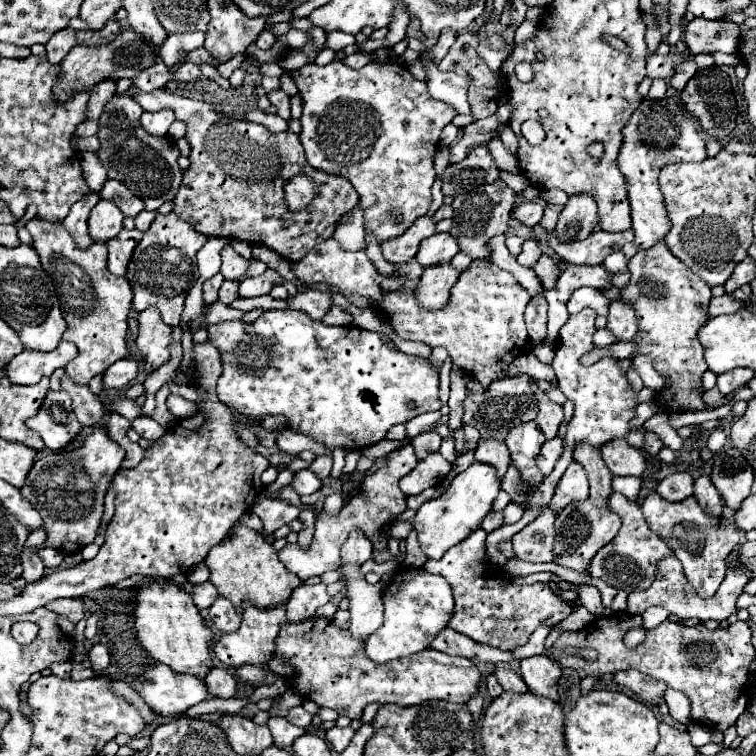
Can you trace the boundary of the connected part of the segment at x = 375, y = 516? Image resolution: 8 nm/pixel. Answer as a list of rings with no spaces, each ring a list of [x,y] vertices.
[[[404,445],[398,451],[394,451],[386,463],[386,467],[378,469],[376,473],[368,475],[362,483],[360,493],[356,493],[354,497],[350,497],[344,507],[340,509],[340,513],[330,515],[326,511],[322,511],[316,517],[316,531],[314,531],[314,539],[312,543],[304,549],[298,543],[286,543],[286,547],[278,553],[280,561],[286,565],[286,569],[294,575],[300,577],[300,581],[306,581],[314,575],[324,575],[326,571],[334,571],[342,567],[342,557],[340,557],[340,547],[346,543],[350,531],[360,529],[368,539],[372,539],[372,535],[384,531],[404,509],[406,509],[406,495],[400,491],[398,481],[408,475],[414,467],[416,467],[418,459],[414,455],[412,445]]]

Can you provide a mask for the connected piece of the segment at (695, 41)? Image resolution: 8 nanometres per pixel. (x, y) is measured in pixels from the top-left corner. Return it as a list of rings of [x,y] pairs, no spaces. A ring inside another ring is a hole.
[[[692,19],[684,27],[684,41],[692,55],[698,53],[736,53],[740,39],[740,29],[736,23],[728,21],[706,21]]]

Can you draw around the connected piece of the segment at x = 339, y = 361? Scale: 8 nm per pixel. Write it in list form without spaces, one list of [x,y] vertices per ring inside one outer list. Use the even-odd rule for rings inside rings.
[[[272,309],[272,311],[264,311],[262,317],[258,317],[254,323],[244,323],[240,319],[236,319],[236,321],[222,321],[222,323],[216,323],[216,325],[208,325],[206,331],[208,331],[208,341],[216,343],[218,351],[222,355],[222,375],[218,379],[218,399],[222,403],[226,403],[228,407],[234,407],[236,411],[244,413],[248,419],[264,419],[268,415],[282,415],[282,417],[286,417],[284,429],[290,429],[294,433],[306,435],[306,437],[322,443],[330,453],[316,455],[314,461],[310,461],[310,471],[314,471],[318,475],[318,479],[322,479],[322,481],[328,479],[328,475],[332,471],[332,451],[334,449],[340,447],[340,449],[346,449],[346,451],[354,451],[354,449],[362,451],[362,449],[378,443],[380,439],[384,439],[386,431],[392,425],[406,423],[406,421],[410,421],[412,417],[416,417],[420,413],[438,411],[442,407],[440,399],[438,399],[438,371],[430,365],[428,359],[422,359],[422,357],[416,357],[416,355],[406,355],[406,353],[394,349],[392,345],[386,345],[378,333],[372,333],[372,331],[366,331],[366,329],[360,329],[360,327],[354,327],[354,325],[348,325],[348,327],[328,327],[322,321],[310,319],[302,311],[292,311],[292,309],[278,311],[278,309]],[[410,401],[416,405],[414,409],[408,407]]]

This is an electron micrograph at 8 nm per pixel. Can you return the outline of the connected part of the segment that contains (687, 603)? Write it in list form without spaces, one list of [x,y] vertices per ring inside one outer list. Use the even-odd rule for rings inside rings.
[[[668,555],[664,559],[658,561],[658,573],[656,579],[652,583],[650,589],[640,591],[640,593],[630,593],[628,595],[628,611],[630,613],[644,613],[648,607],[652,605],[660,605],[664,609],[668,609],[672,615],[680,617],[680,619],[698,619],[698,621],[708,621],[708,619],[716,619],[716,621],[726,621],[734,611],[736,611],[736,599],[742,593],[744,585],[748,581],[746,569],[744,567],[732,567],[726,571],[726,577],[720,585],[720,589],[716,591],[716,595],[712,599],[702,599],[694,587],[690,587],[690,583],[684,577],[682,571],[682,563],[676,559],[676,555]]]

